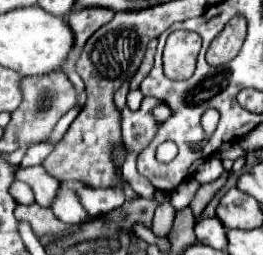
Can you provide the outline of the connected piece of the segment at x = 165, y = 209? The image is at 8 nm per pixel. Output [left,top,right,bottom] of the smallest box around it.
[152,203,176,235]

